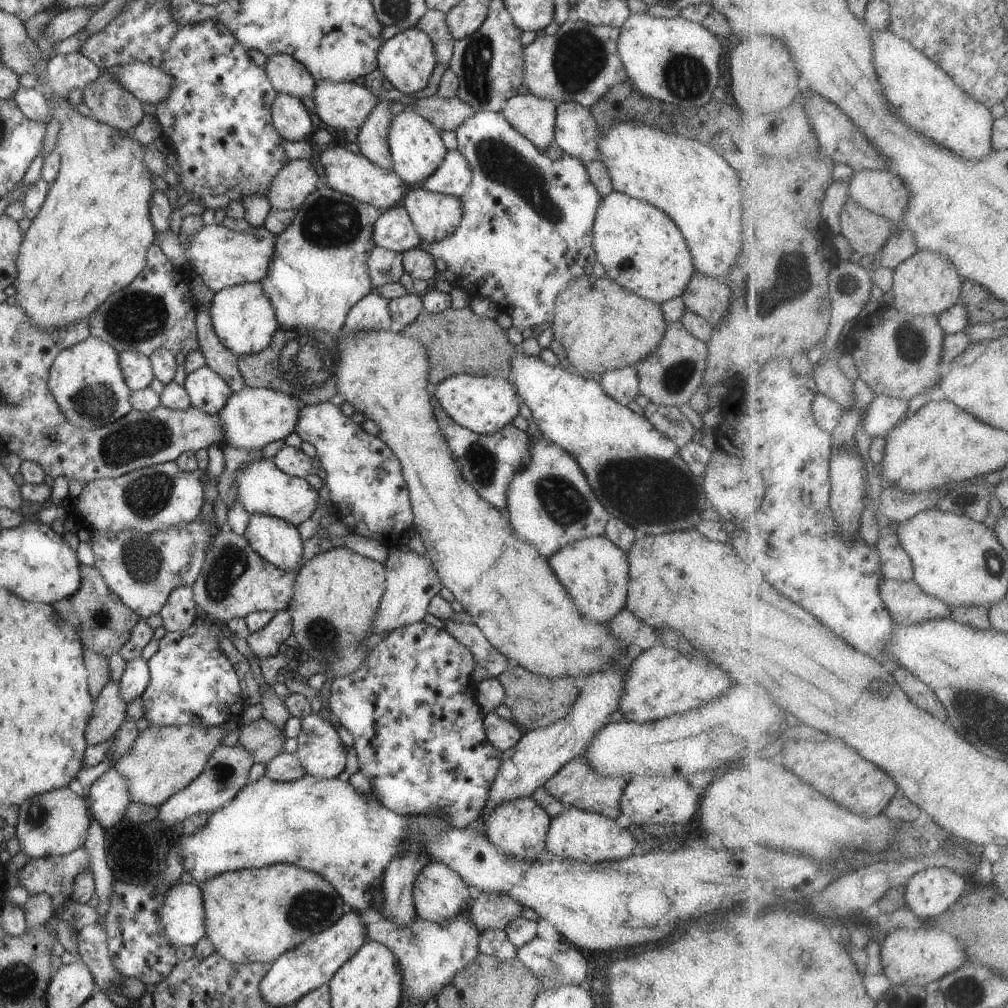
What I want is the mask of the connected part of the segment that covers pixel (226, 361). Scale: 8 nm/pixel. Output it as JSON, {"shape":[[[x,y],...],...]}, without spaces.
{"shape":[[[208,305],[197,307],[195,326],[197,342],[206,366],[216,372],[233,393],[238,393],[247,387],[237,366],[237,356],[221,344],[213,330]]]}

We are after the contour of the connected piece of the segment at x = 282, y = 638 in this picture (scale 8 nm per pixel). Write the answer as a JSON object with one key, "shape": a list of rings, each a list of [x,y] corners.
{"shape":[[[279,611],[265,628],[251,633],[246,639],[252,653],[260,657],[273,657],[293,634],[293,625],[287,611]]]}

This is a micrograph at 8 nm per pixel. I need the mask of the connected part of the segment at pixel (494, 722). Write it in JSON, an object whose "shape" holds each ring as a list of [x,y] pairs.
{"shape":[[[494,711],[485,714],[483,724],[488,740],[502,752],[513,748],[524,734],[514,721],[500,718]]]}

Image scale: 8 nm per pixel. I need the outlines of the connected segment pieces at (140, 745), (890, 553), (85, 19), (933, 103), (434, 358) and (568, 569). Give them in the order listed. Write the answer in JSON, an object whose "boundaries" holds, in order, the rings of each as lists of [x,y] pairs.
{"boundaries":[[[[150,725],[136,738],[132,749],[118,759],[113,768],[126,780],[130,801],[160,807],[174,794],[187,788],[204,769],[226,733],[218,727],[160,727]]],[[[897,531],[885,533],[877,547],[883,557],[883,576],[899,582],[915,580],[915,562],[910,553],[904,549]]],[[[91,7],[64,9],[50,20],[41,38],[46,35],[51,42],[57,43],[67,40],[82,31],[96,11]]],[[[886,28],[882,32],[873,30],[872,38],[875,44],[876,66],[880,68],[880,76],[884,80],[884,86],[888,88],[888,98],[896,104],[896,110],[904,116],[904,120],[912,122],[920,132],[926,136],[932,136],[940,146],[959,153],[968,160],[984,160],[994,152],[994,128],[996,126],[996,116],[987,104],[976,100],[970,96],[961,84],[958,84],[943,66],[940,66],[927,53],[922,52],[912,44],[910,40],[898,36],[891,29]]],[[[449,307],[440,313],[423,310],[412,324],[398,330],[403,336],[415,339],[425,349],[430,364],[427,380],[432,387],[455,375],[489,375],[508,379],[511,374],[511,359],[517,351],[516,347],[509,342],[507,332],[500,328],[496,320],[480,317],[469,307],[462,310]]],[[[596,536],[578,540],[552,554],[547,562],[584,619],[608,625],[625,609],[630,583],[629,561],[627,553],[608,538]]]]}

